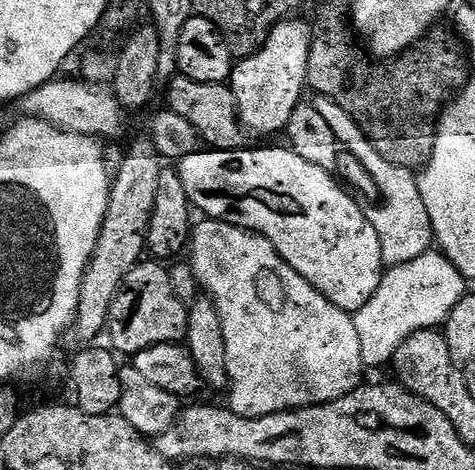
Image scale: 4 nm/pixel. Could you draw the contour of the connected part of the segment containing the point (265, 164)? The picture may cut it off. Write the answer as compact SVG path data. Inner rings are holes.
M284 145L256 147L253 151L197 149L194 154L179 160L178 170L182 177L182 189L186 189L186 197L201 216L245 227L269 239L276 252L311 287L318 289L318 293L338 305L338 309L358 312L366 301L370 301L370 297L376 295L380 278L386 270L378 233L366 211L340 188L335 174L318 169L318 165L310 165L310 161L302 161L298 153Z

